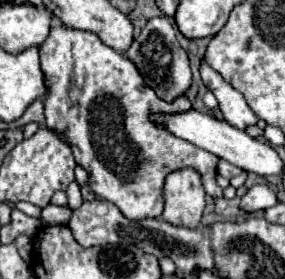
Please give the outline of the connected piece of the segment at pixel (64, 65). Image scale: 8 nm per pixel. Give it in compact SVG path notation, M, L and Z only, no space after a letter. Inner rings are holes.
M54 24L50 30L50 36L40 46L40 64L46 76L48 96L44 98L44 114L46 114L46 126L52 130L58 130L60 134L70 128L70 146L74 152L76 162L88 172L90 188L94 194L102 200L112 202L118 206L118 210L128 220L144 220L144 218L160 218L164 210L164 180L168 172L176 172L180 168L192 168L200 172L204 190L212 198L222 196L222 188L216 182L216 170L218 170L218 156L172 136L168 128L160 128L158 124L152 124L150 114L152 112L188 112L192 106L188 98L178 98L172 104L166 104L160 100L154 90L150 90L142 76L138 74L136 66L124 58L114 48L108 48L96 34L68 28L62 24ZM92 102L94 102L94 156L92 156Z

